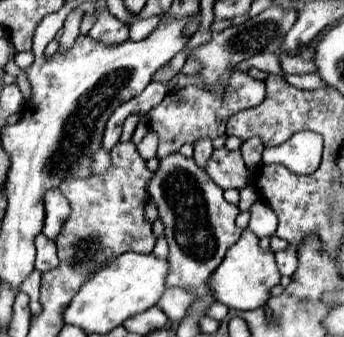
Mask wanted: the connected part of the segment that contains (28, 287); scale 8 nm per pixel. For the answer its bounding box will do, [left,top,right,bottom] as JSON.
[20,269,42,315]

